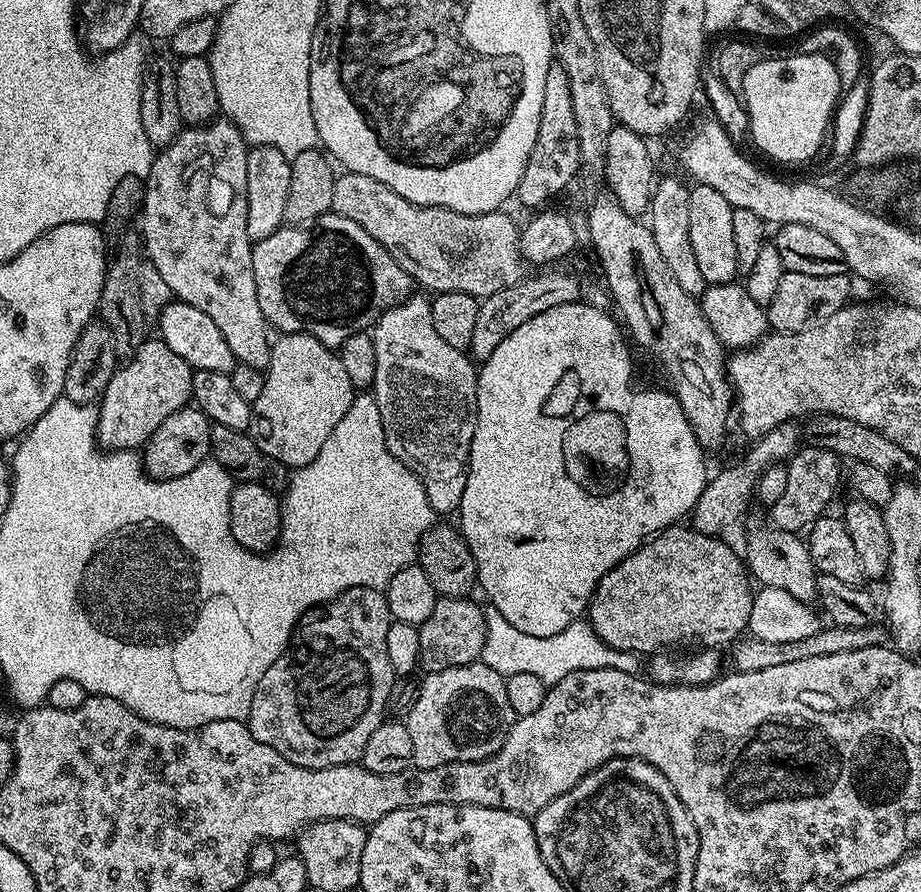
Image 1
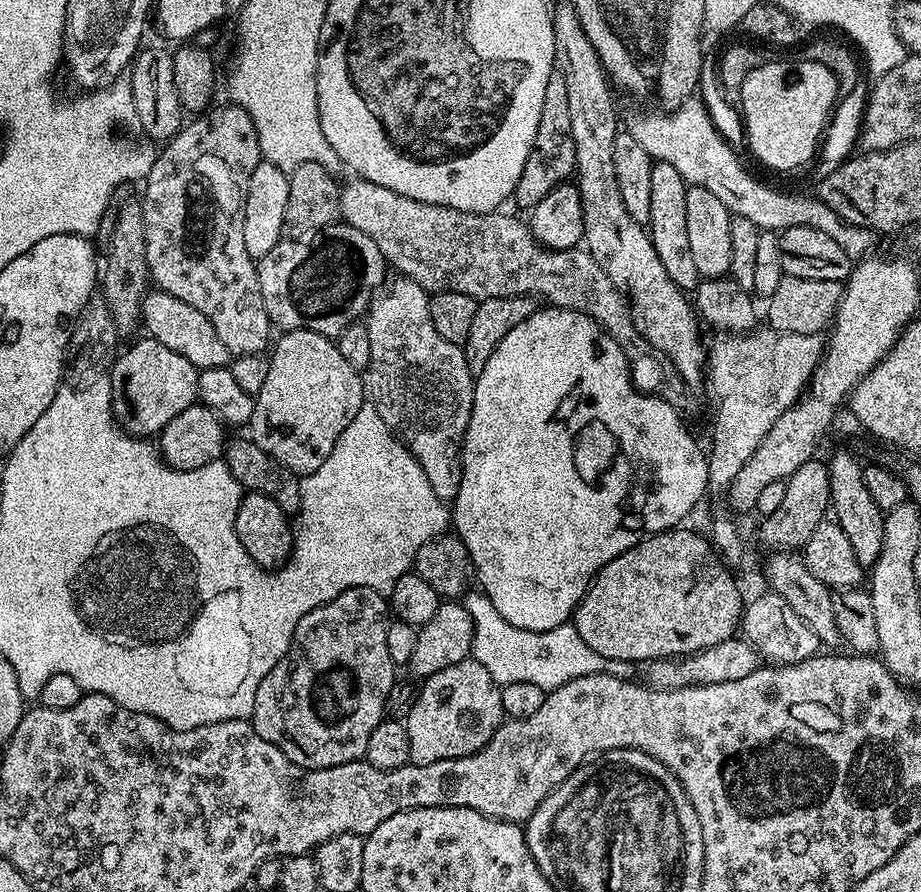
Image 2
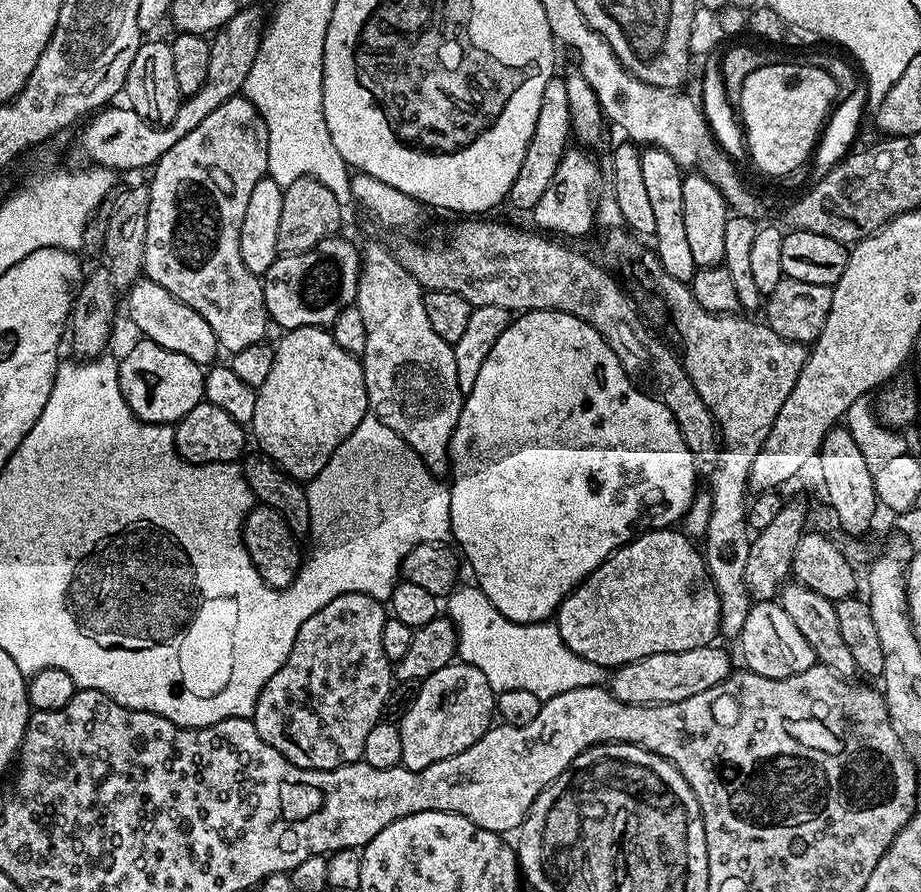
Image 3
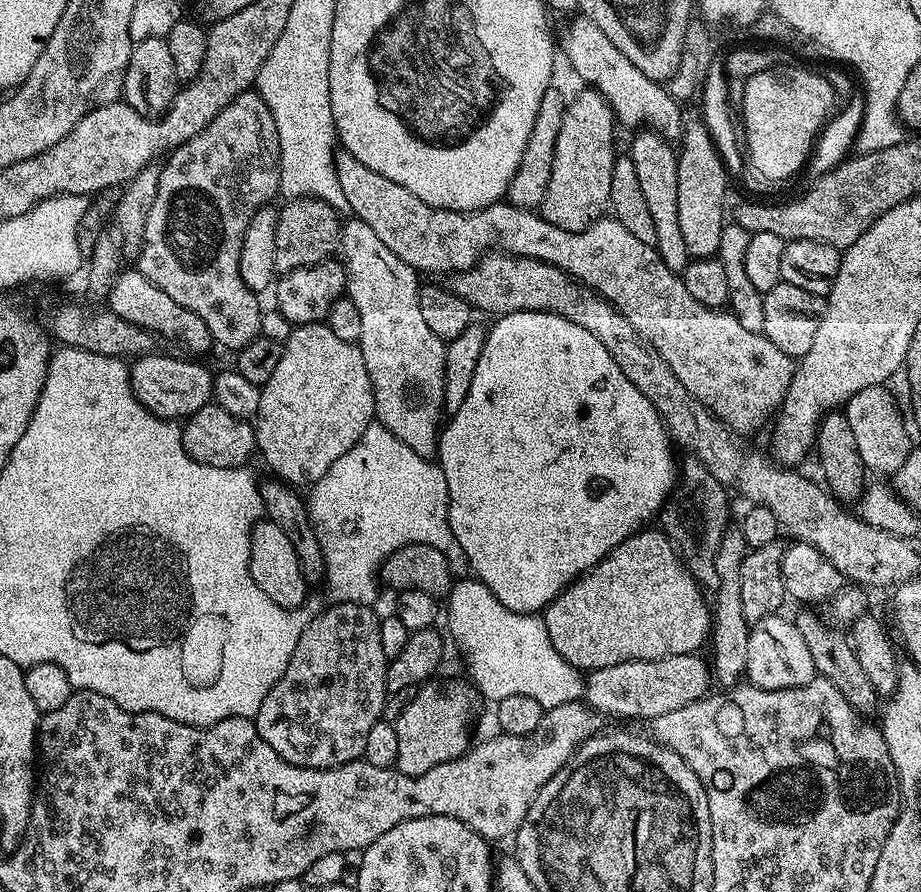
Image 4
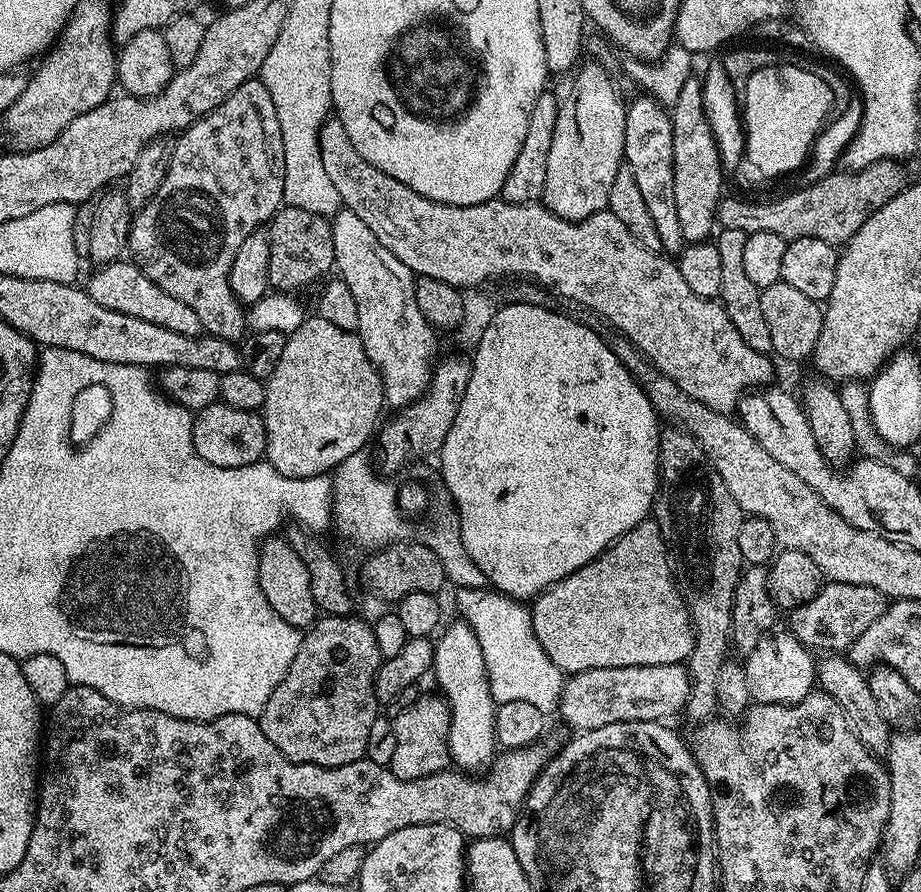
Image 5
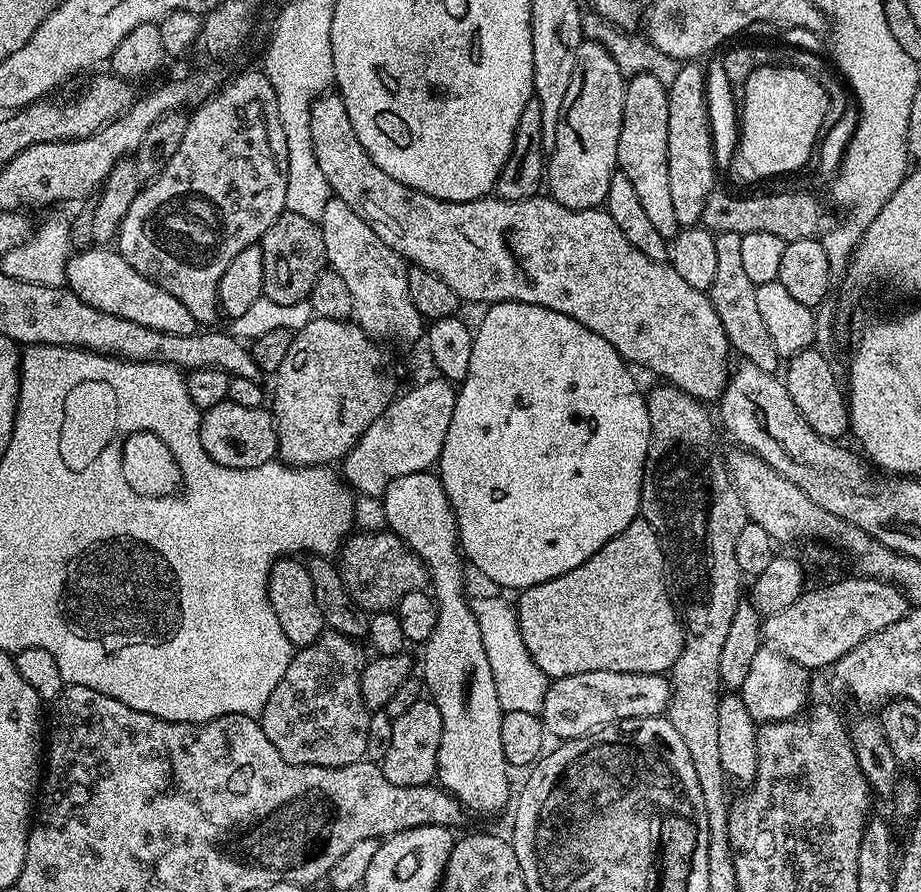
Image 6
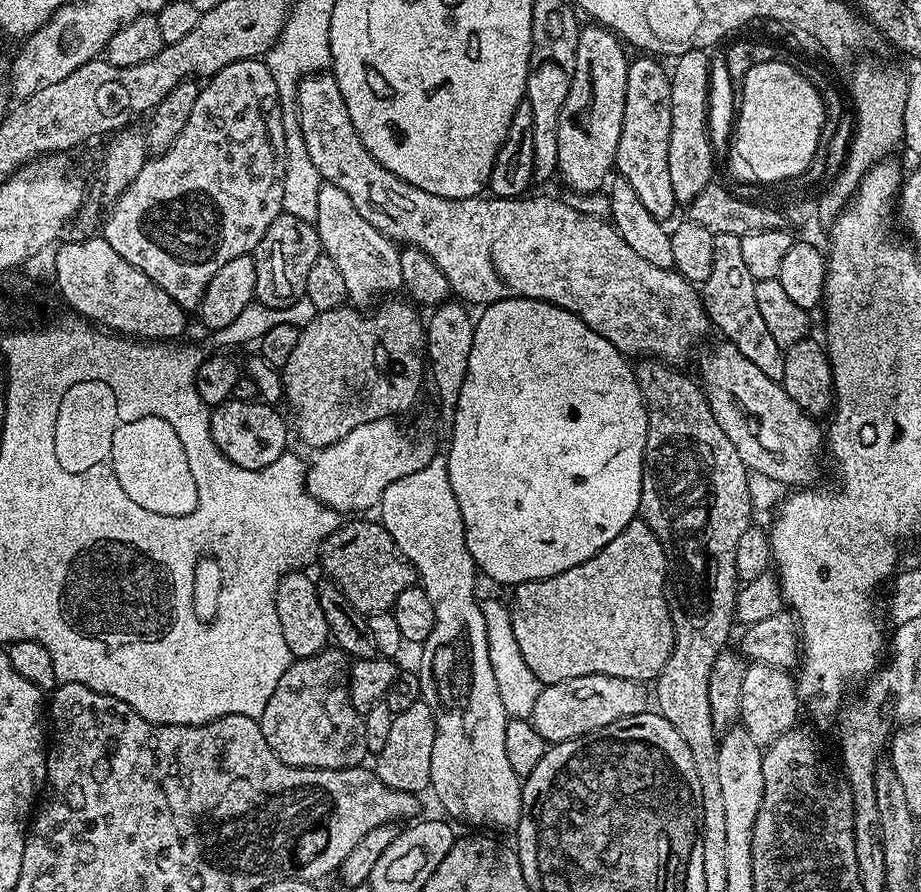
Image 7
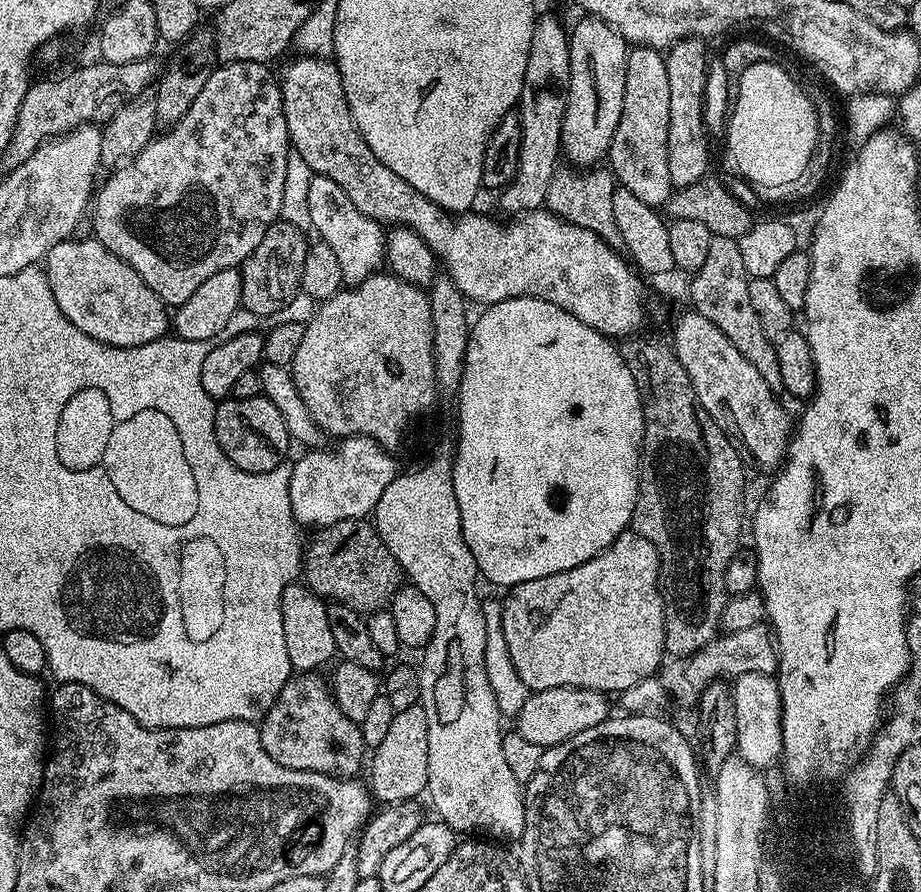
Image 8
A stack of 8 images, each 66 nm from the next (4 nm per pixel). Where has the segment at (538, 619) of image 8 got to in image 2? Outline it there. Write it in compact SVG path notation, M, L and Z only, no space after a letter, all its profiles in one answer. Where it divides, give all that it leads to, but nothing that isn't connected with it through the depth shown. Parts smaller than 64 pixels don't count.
M688 526L645 536L630 550L602 566L574 613L578 634L590 650L611 660L651 662L689 656L737 635L742 624L745 597L740 597L740 588L735 578L728 574L729 569L716 553L711 539L684 527Z

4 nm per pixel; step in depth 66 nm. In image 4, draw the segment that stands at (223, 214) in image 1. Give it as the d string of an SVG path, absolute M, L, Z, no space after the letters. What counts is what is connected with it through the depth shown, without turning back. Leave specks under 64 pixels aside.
M243 92L217 114L214 122L210 122L202 134L194 134L190 142L172 149L163 161L158 198L154 198L154 206L150 206L150 215L146 218L138 271L154 282L158 290L166 290L166 294L170 294L178 306L186 306L186 310L198 314L198 318L206 322L213 341L231 350L246 346L262 332L261 297L249 290L246 282L242 282L240 247L246 226L256 209L271 205L272 199L277 199L280 191L279 147L280 139L270 106L266 106L259 92Z

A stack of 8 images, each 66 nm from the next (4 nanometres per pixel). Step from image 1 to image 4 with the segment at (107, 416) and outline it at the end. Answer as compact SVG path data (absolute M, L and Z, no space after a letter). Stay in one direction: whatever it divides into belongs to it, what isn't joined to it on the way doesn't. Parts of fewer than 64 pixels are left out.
M153 350L131 361L130 375L132 392L138 402L164 420L190 417L202 410L202 406L213 403L213 369L203 368L192 360L183 360L180 356L163 356L160 350Z

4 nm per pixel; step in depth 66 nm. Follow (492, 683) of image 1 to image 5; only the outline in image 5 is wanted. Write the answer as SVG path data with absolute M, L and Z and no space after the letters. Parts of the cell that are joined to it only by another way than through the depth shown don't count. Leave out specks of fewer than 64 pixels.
M421 695L416 704L402 711L402 714L392 721L396 745L390 767L398 778L413 780L435 772L443 772L449 767L448 731L452 715L447 700L436 696Z

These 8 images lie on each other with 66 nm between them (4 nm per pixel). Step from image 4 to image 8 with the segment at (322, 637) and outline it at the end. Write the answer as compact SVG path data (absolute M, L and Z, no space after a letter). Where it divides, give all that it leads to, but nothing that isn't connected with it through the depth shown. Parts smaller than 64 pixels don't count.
M314 671L289 676L274 706L270 706L264 719L259 721L260 741L266 754L282 766L352 778L357 775L360 763L366 760L362 730L357 721L342 714L338 702L332 697L329 681L320 675L319 671Z

